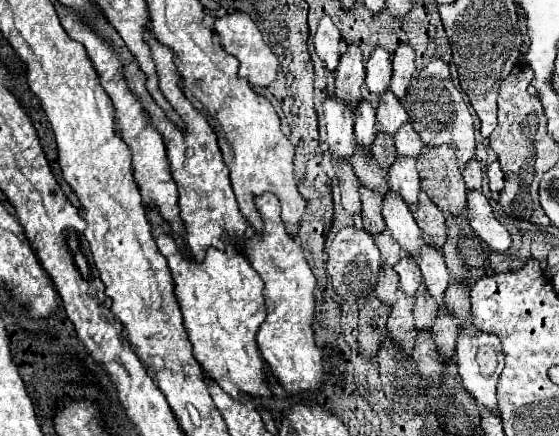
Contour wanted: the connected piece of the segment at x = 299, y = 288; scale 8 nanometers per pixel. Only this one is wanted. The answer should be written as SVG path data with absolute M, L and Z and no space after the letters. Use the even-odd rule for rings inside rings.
M262 194L254 198L254 204L262 216L264 230L254 232L242 242L250 266L264 280L264 306L266 320L262 322L256 340L258 348L278 376L280 384L290 394L302 394L306 390L316 390L324 382L322 374L322 350L314 344L312 316L314 316L314 288L316 278L302 254L302 246L288 234L282 218L280 204L274 194Z

